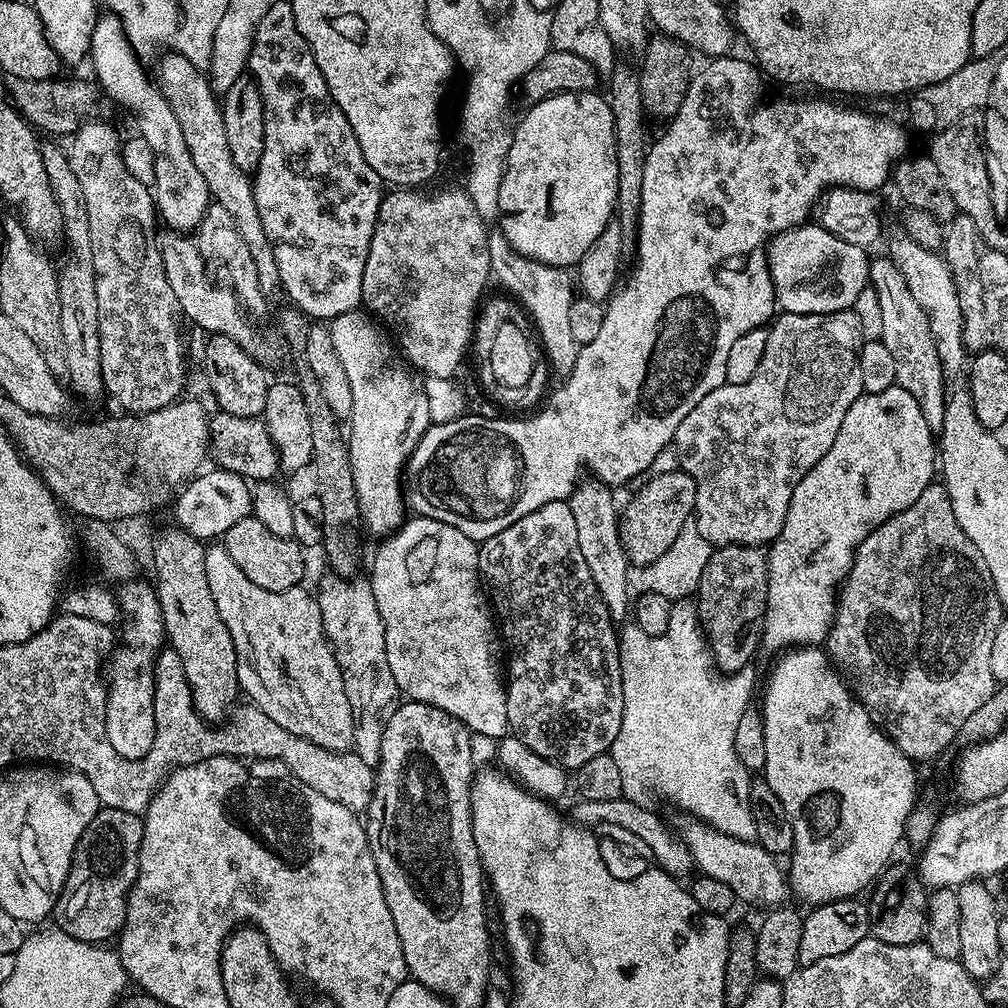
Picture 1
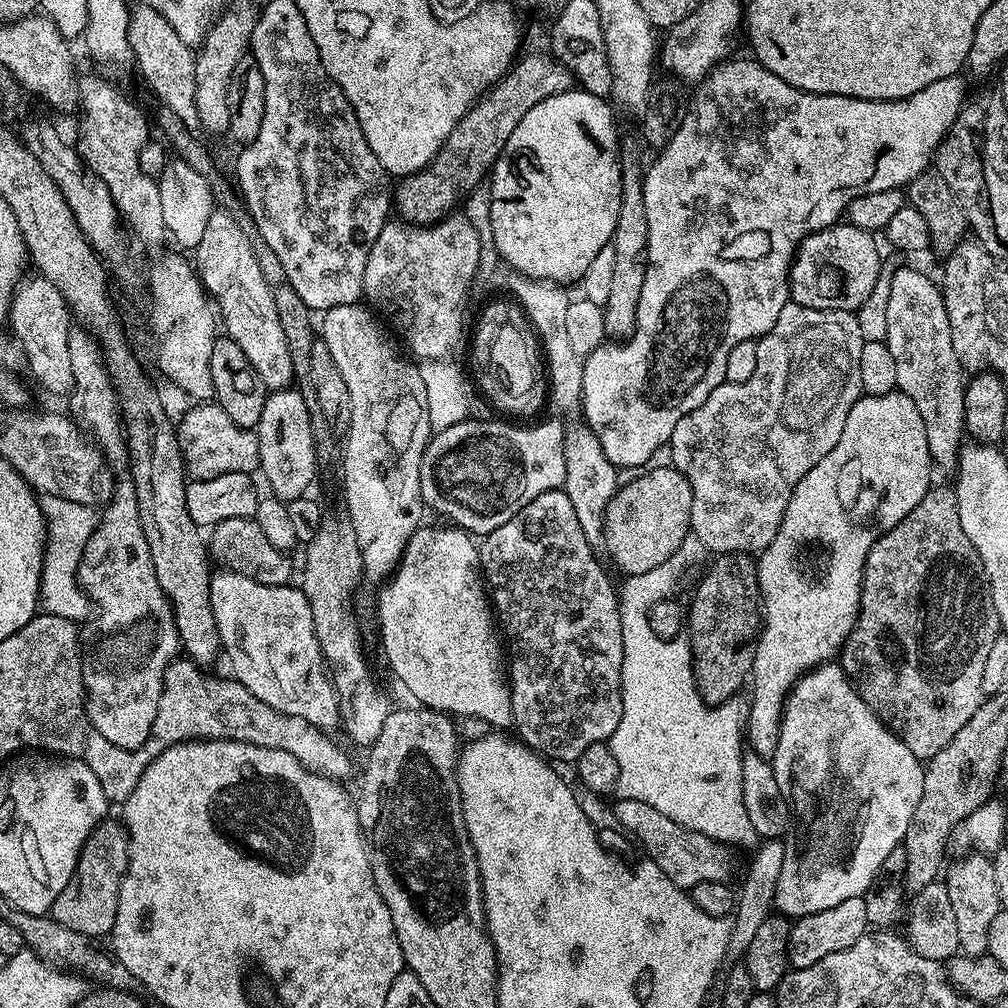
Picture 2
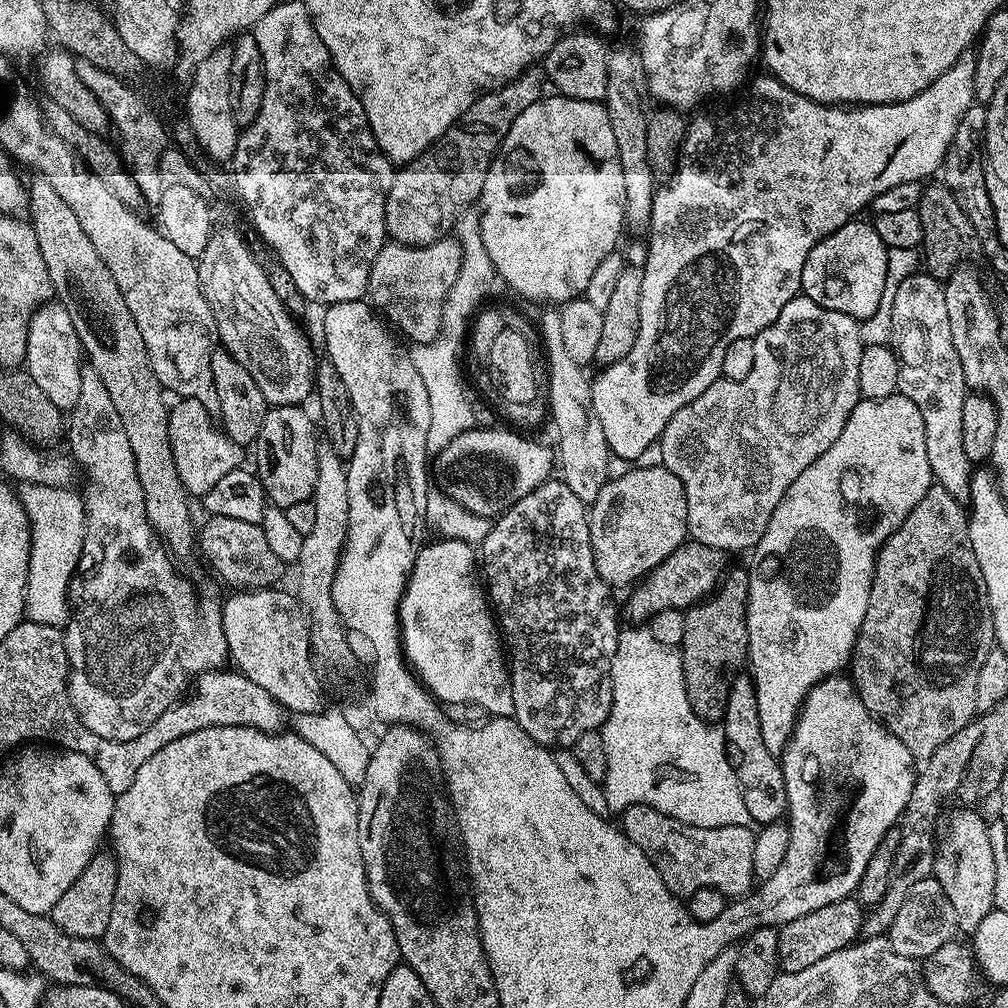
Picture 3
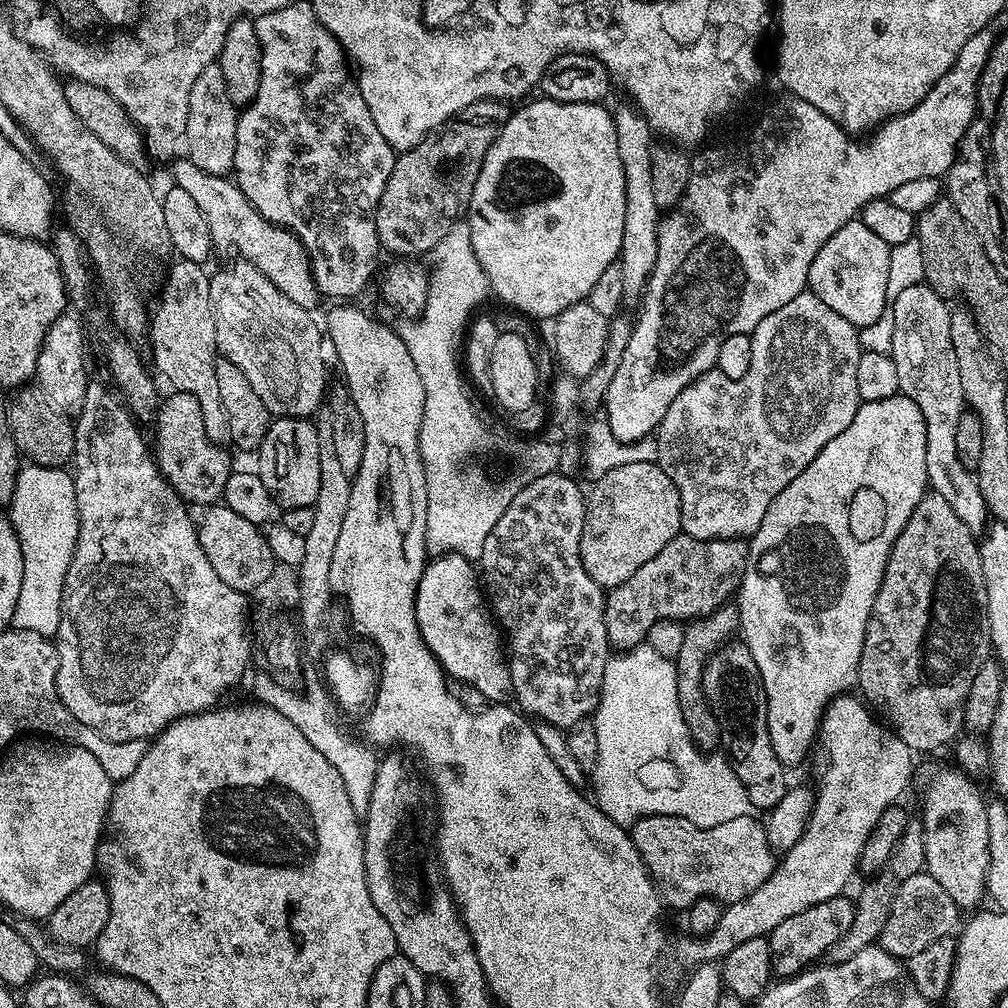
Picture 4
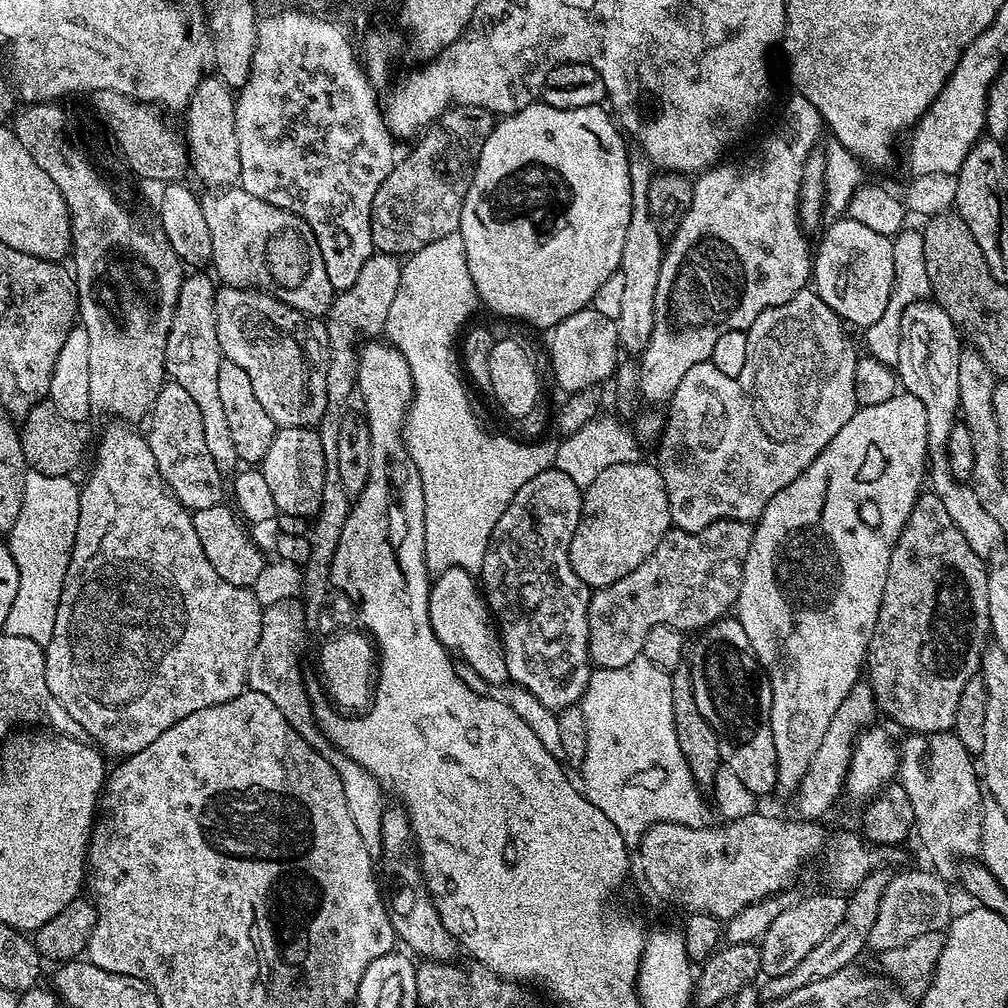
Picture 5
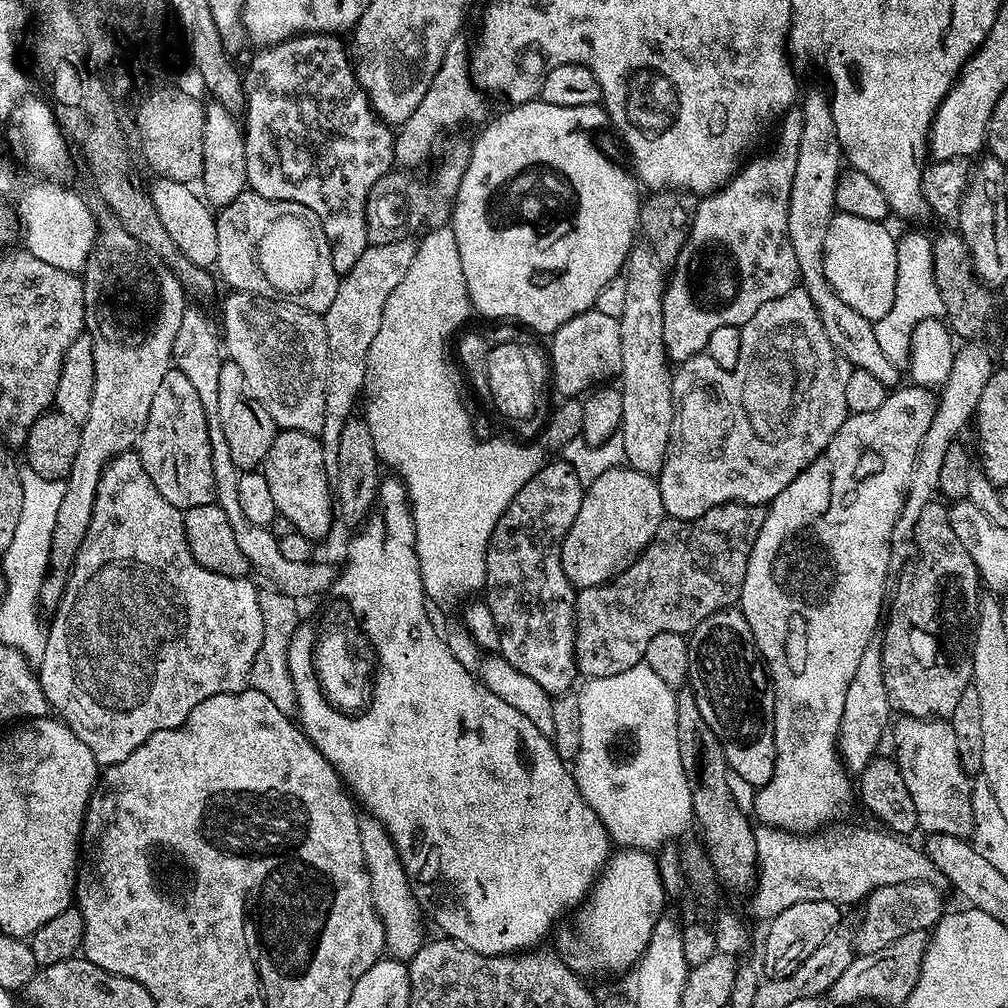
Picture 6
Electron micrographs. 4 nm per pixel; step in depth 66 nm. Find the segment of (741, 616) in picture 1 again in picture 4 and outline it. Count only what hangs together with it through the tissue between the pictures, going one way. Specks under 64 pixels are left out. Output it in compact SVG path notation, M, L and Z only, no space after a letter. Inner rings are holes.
M735 603L723 604L718 610L714 610L705 616L699 616L697 620L691 621L684 629L682 647L678 650L675 658L676 681L678 682L678 706L682 706L682 718L692 735L692 741L701 750L712 750L719 745L720 727L712 713L712 707L702 686L702 674L706 662L722 644L727 644L737 635L740 627L740 609ZM713 747L713 748L712 748ZM712 748L712 749L708 749Z

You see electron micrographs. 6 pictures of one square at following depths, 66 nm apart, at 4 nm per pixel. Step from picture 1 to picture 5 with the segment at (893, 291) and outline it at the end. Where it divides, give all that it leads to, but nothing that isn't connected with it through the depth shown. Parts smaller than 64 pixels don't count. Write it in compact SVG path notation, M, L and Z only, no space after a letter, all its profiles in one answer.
M928 298L915 301L906 306L901 316L898 362L894 371L903 391L918 398L918 402L922 402L922 407L926 409L930 457L926 476L930 481L930 491L942 498L950 519L953 520L954 526L958 526L958 530L962 530L962 538L966 538L970 550L974 550L974 554L979 556L991 558L1006 544L1002 526L998 526L998 521L983 508L982 502L978 502L978 494L974 494L971 483L954 478L946 452L950 430L957 424L960 411L958 358L961 347L961 333L957 331L946 310Z

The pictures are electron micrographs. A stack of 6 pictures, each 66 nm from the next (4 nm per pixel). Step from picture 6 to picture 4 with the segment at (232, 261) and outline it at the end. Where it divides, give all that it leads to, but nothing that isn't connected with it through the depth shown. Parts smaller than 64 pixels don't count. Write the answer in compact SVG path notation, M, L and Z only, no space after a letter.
M176 158L171 164L171 183L194 198L198 210L202 210L202 218L206 218L213 245L220 249L233 244L240 251L239 255L266 274L266 278L270 278L270 282L274 282L276 289L290 298L290 302L309 310L315 309L316 300L319 301L321 295L312 277L312 261L308 259L304 243L287 228L262 218L262 214L254 210L246 194L242 194L242 190L231 179L206 174L206 170L198 170L198 166L194 166L189 159Z

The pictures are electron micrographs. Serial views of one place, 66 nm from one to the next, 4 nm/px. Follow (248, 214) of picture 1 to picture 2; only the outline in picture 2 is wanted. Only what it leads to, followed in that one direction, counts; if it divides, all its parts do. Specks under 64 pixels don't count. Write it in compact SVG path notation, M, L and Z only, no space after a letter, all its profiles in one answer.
M147 6L133 7L128 22L128 41L132 47L135 67L140 67L140 76L152 87L154 95L165 108L174 110L187 128L200 128L198 106L194 98L194 66L196 52L193 45L182 42L182 38L166 22L166 18Z

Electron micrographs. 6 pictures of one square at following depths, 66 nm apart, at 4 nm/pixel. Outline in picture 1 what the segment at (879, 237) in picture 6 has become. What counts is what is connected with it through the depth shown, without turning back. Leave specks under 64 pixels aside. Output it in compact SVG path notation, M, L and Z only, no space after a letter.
M818 222L779 232L766 245L768 275L774 282L776 303L794 314L846 312L870 284L870 256L854 242L846 242Z

